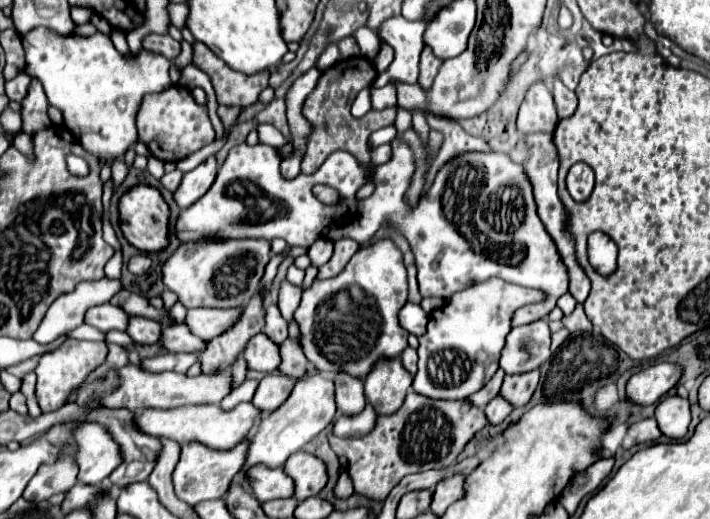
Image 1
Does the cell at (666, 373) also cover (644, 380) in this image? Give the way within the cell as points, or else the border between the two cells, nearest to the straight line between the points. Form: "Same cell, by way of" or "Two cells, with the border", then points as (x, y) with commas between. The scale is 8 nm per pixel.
Same cell, by way of (652, 374)

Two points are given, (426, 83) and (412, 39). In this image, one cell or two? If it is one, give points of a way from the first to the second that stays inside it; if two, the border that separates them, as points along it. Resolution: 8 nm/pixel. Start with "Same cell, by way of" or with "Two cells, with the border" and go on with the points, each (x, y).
Two cells, with the border (419, 85), (419, 63), (421, 60), (421, 53), (423, 52), (425, 45)

